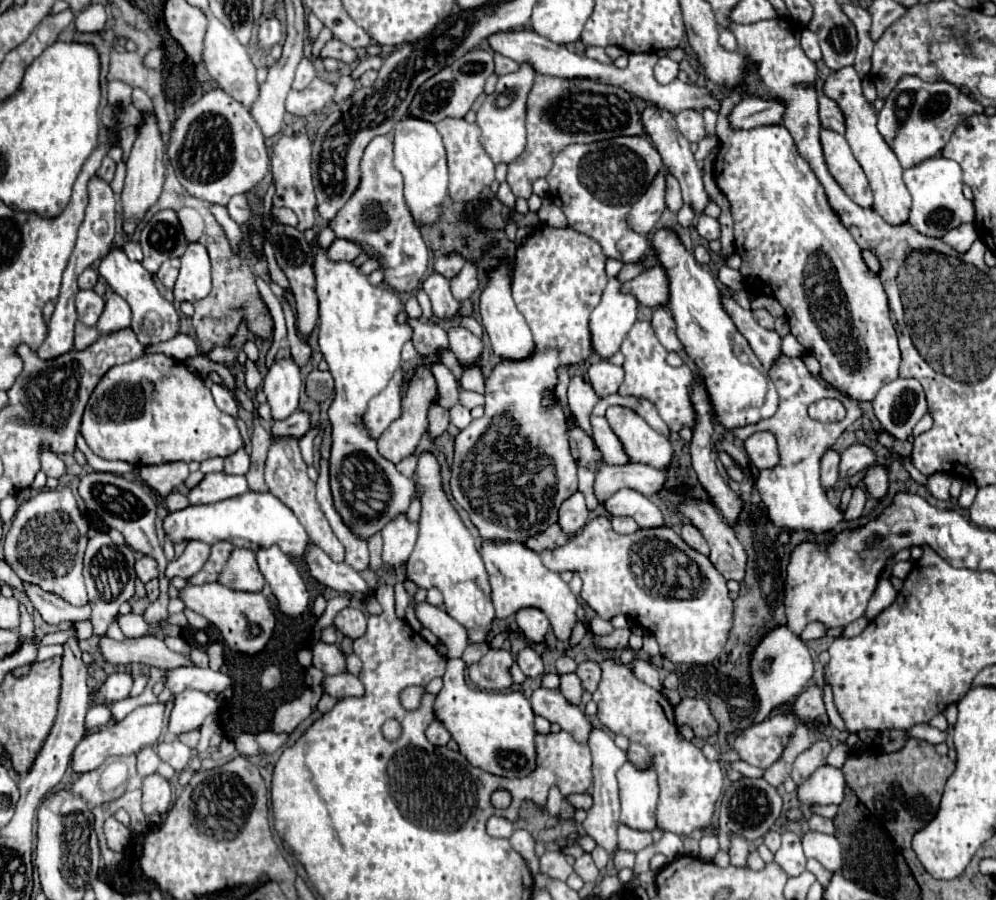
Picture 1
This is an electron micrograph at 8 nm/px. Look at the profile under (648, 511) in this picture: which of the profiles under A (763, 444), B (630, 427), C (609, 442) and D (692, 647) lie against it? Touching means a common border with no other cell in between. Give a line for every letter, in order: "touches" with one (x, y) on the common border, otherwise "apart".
A: apart
B: apart
C: apart
D: touches (652, 526)

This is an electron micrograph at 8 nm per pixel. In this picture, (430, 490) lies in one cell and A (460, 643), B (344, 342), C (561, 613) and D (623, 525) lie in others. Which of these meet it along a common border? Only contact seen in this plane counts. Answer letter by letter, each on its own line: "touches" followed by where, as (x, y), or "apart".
A: touches (458, 622)
B: touches (415, 487)
C: touches (488, 581)
D: apart

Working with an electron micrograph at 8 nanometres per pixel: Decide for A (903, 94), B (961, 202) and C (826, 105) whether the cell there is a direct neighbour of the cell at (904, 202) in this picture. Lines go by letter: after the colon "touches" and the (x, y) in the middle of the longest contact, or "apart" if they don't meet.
A: touches (887, 143)
B: touches (909, 194)
C: touches (838, 107)

